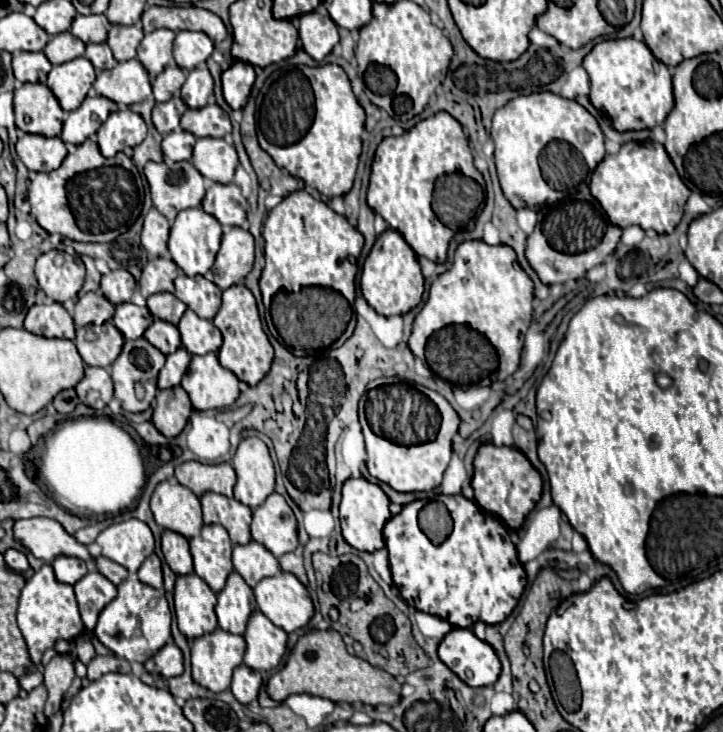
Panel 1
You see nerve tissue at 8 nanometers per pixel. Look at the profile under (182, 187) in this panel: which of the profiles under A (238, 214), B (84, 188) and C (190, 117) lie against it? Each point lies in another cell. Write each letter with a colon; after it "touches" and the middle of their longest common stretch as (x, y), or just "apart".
A: touches (204, 195)
B: touches (143, 180)
C: apart

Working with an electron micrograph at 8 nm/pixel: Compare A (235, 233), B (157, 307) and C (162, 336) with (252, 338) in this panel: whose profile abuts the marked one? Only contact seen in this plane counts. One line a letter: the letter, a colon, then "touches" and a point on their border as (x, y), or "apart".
A: touches (233, 285)
B: apart
C: apart

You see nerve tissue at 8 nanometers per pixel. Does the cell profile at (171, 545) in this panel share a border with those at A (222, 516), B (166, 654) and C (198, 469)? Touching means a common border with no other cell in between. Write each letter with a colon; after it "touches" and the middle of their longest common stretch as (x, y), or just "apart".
A: apart
B: apart
C: apart

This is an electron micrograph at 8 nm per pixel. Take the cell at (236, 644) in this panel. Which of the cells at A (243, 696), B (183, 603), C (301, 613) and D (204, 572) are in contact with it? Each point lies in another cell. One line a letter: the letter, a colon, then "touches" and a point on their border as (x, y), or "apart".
A: touches (232, 673)
B: touches (203, 634)
C: apart
D: apart

